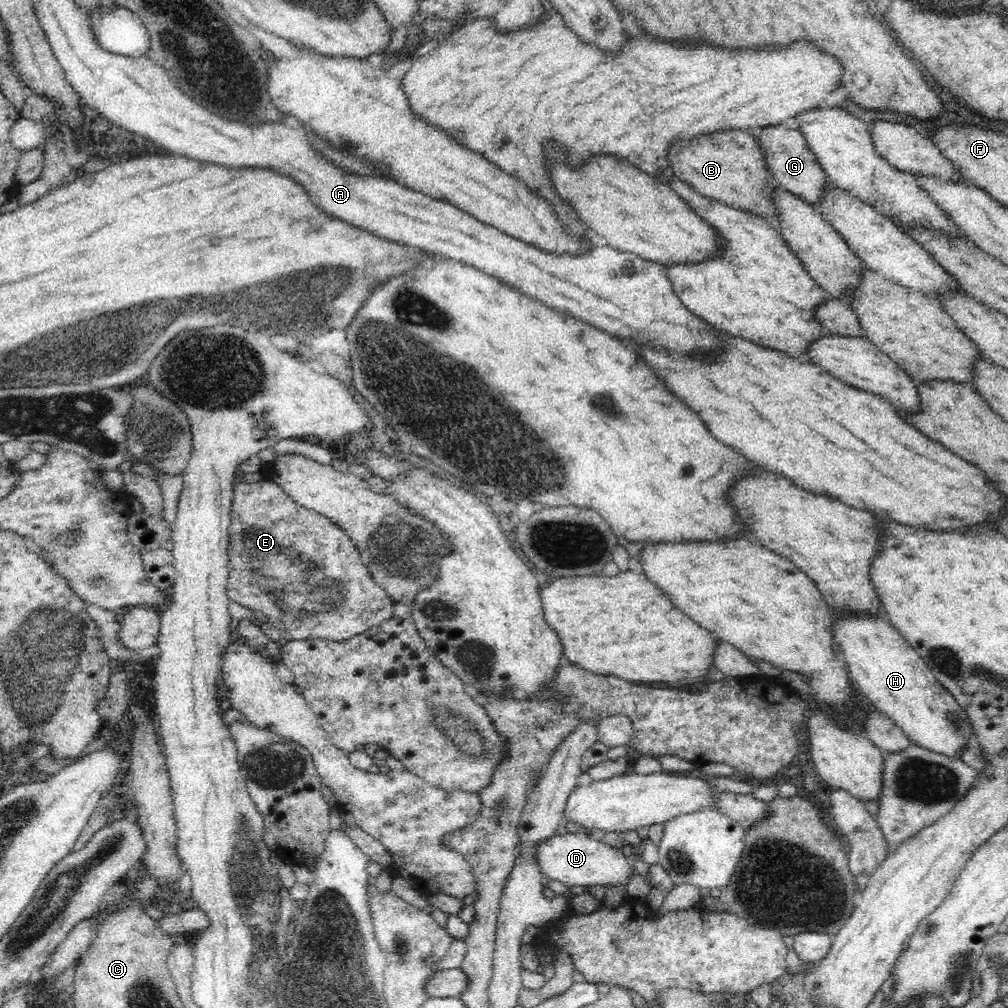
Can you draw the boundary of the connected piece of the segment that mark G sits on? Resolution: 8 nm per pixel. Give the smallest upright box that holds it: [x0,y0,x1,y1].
[757,124,832,204]

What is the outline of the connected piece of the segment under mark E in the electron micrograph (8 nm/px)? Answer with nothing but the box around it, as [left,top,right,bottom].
[226,479,394,642]

